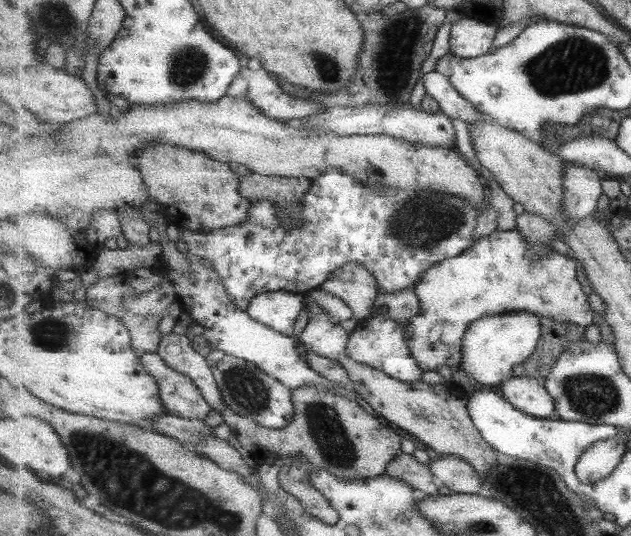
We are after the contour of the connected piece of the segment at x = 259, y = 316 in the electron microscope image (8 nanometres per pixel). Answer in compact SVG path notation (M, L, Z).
M287 291L263 293L255 296L246 310L255 321L279 333L291 335L295 322L304 310L304 298L304 295Z

